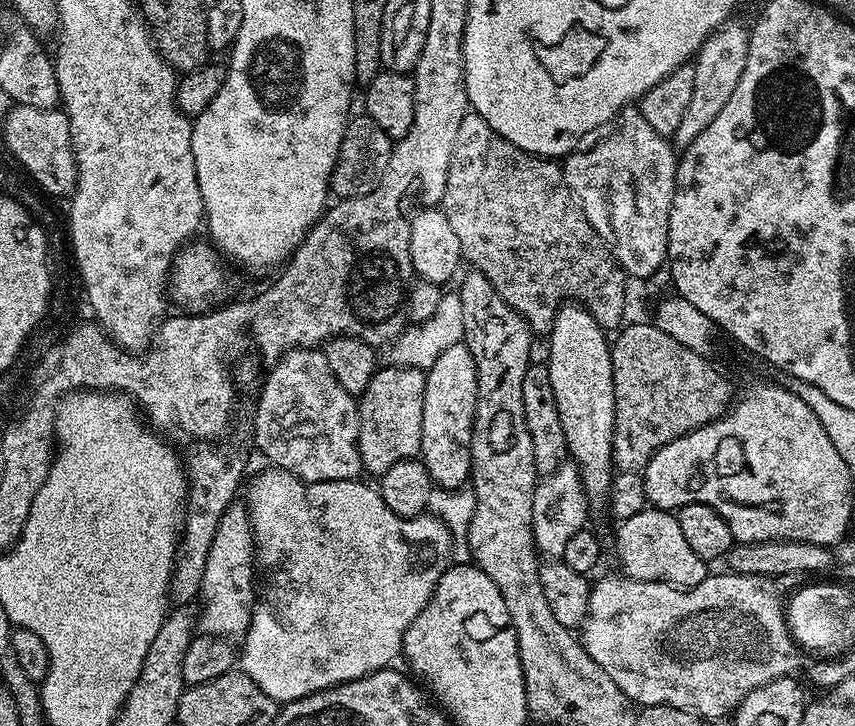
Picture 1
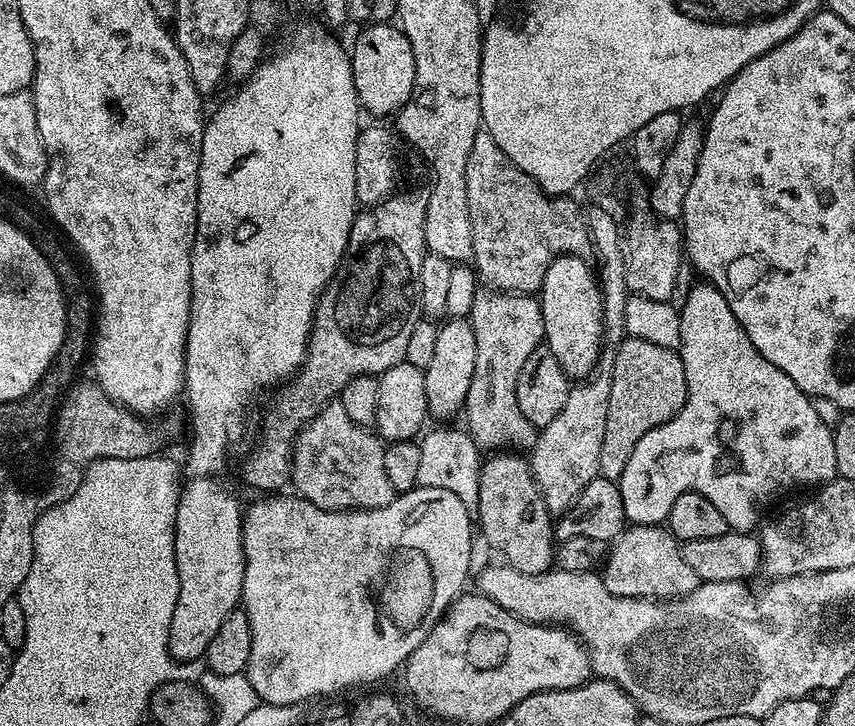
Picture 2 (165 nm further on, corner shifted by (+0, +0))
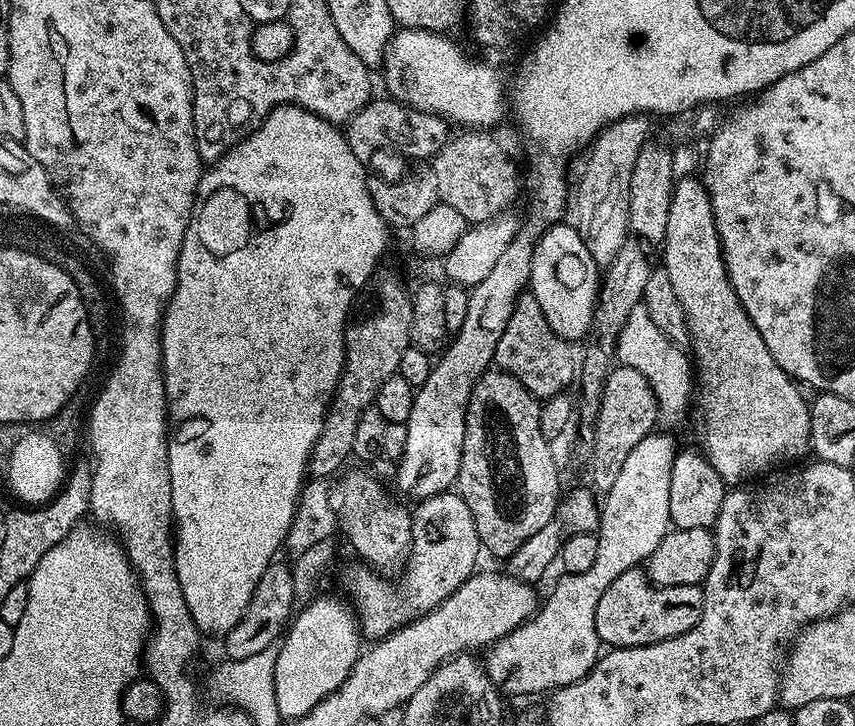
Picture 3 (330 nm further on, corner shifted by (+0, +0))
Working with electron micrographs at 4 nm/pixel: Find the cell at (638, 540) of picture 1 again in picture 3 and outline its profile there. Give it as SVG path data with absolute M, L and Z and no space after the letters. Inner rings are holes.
M640 568L618 574L610 586L598 598L596 629L601 645L609 649L633 648L645 644L657 644L675 636L686 634L702 618L704 590L699 584L690 586L662 586L653 584L647 571Z

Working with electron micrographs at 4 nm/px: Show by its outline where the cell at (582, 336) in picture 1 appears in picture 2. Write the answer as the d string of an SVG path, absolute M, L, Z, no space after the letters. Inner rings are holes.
M565 254L558 256L544 275L544 281L538 293L542 318L544 319L544 335L546 347L549 352L558 358L558 366L573 381L579 382L595 371L596 364L600 361L600 353L604 344L604 327L602 326L602 294L598 276L595 271L588 269L585 257L580 254Z

